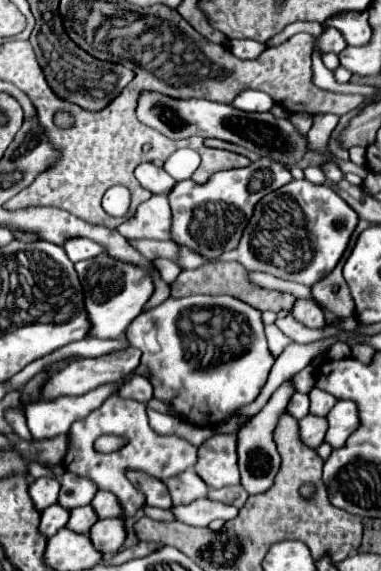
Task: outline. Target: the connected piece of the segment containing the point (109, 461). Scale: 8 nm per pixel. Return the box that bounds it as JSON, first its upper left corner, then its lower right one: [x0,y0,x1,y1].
[62,394,198,516]

